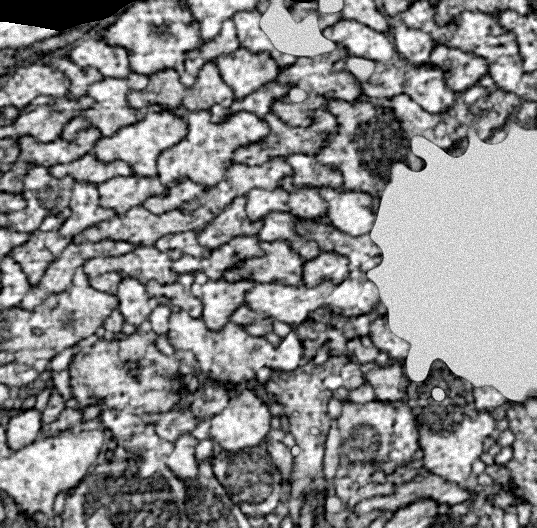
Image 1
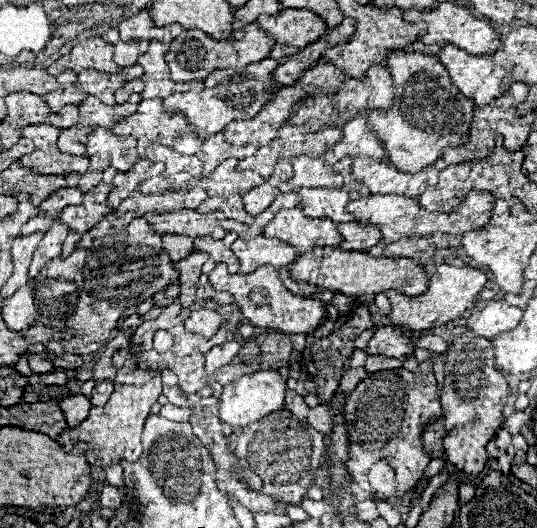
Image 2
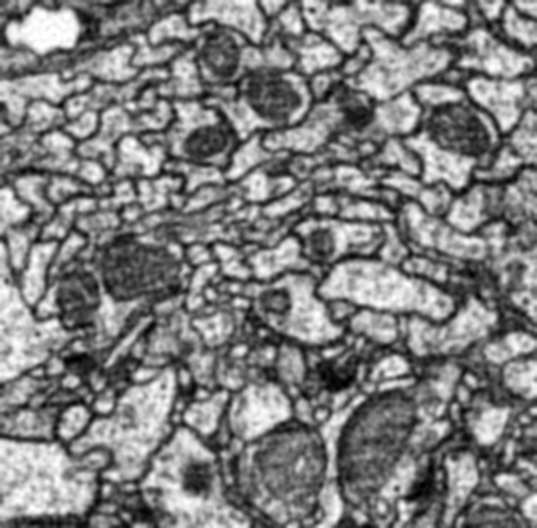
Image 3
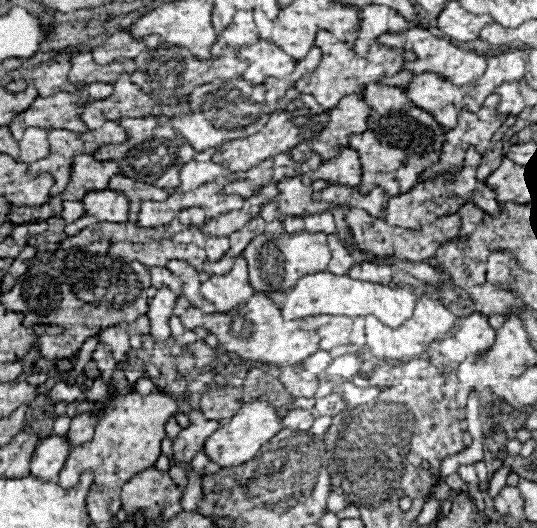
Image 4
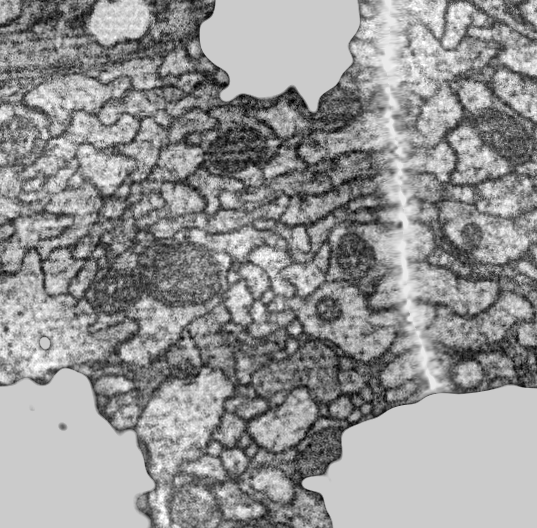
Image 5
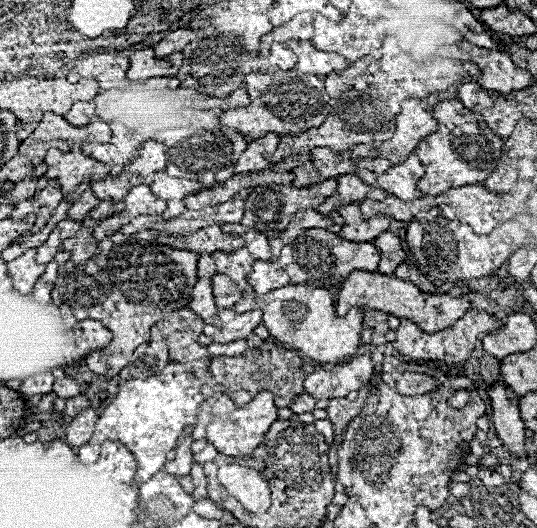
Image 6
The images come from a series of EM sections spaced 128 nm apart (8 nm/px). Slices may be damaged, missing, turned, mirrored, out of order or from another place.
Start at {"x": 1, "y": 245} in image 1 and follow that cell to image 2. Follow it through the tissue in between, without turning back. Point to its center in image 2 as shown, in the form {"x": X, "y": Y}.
{"x": 50, "y": 209}

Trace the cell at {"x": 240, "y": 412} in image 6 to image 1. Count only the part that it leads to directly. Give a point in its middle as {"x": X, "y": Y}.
{"x": 240, "y": 421}

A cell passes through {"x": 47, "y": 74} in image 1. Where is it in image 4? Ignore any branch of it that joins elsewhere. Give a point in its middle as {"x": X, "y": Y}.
{"x": 48, "y": 79}

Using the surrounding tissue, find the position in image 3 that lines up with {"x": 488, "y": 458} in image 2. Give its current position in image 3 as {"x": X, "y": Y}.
{"x": 485, "y": 469}

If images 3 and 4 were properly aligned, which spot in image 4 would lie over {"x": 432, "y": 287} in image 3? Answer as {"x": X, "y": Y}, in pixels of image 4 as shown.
{"x": 379, "y": 281}

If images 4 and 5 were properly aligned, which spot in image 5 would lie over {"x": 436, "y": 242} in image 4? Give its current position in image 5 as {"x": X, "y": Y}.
{"x": 518, "y": 229}

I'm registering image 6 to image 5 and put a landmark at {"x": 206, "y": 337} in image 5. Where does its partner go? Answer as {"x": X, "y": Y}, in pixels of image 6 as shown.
{"x": 166, "y": 333}

